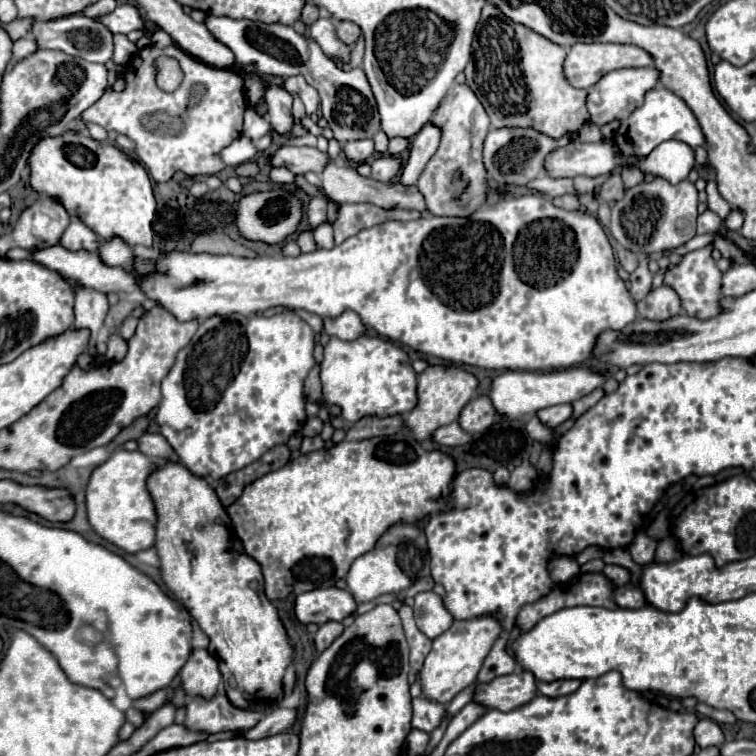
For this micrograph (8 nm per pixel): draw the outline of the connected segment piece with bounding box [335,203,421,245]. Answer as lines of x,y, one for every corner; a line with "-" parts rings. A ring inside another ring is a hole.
349,203
341,207
341,219
335,221
335,229
337,229
337,239
335,245
341,245
347,237
375,227
379,223
385,221
409,221
409,219
419,219
421,213
419,211
405,211
405,209
381,209
377,205
371,203
-
343,233
343,237
341,237

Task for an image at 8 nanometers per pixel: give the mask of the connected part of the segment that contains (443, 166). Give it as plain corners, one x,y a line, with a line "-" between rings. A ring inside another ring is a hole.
455,85
451,93
439,103
439,109
435,109
431,123
439,125
443,135
441,135
441,145
437,153
429,159
427,167
423,169
417,187
425,195
427,209
433,215
469,215
471,211
479,209
485,205
485,195
487,195
487,181
485,181
485,167
481,161
481,149
485,135
489,131
489,117
481,105
481,101
471,93
467,85
-
457,197
467,197
463,205
457,201

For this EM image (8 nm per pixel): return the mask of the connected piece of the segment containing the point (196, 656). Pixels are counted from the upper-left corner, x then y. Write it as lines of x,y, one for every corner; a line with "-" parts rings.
193,649
179,675
189,697
201,695
209,699
217,693
217,687
221,683
219,661
207,649

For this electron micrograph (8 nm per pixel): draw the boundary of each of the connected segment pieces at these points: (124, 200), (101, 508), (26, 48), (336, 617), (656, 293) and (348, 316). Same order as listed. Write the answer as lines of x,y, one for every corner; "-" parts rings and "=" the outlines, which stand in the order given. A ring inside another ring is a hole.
67,131
65,135
39,141
39,149
31,153
29,167
31,187
63,203
71,217
79,217
101,239
121,237
127,245
153,245
151,223
157,201
151,179
147,171
119,147
=
115,451
103,465
95,467
85,489
87,519
95,533
127,553
139,553
155,545
155,507
147,493
145,479
155,469
139,451
=
25,37
25,39
19,39
13,43
13,61
21,61
25,57
29,57
31,53
35,53
39,47
35,43
33,37
=
327,587
327,589
313,589
307,593
297,595
295,601
295,615
299,623
329,623
329,621
343,621
357,611
357,601
345,589
=
661,285
657,289
651,289
645,299
637,301
639,317
647,317
653,321
663,321
667,317
673,317
681,309
683,309
681,299
679,299
677,291
669,285
=
347,311
339,317
333,317
333,319
325,317
323,329
325,329
327,335
335,335
335,337
345,339
345,341
351,341
351,339
365,333
365,325
359,321
359,315
351,313
351,311

